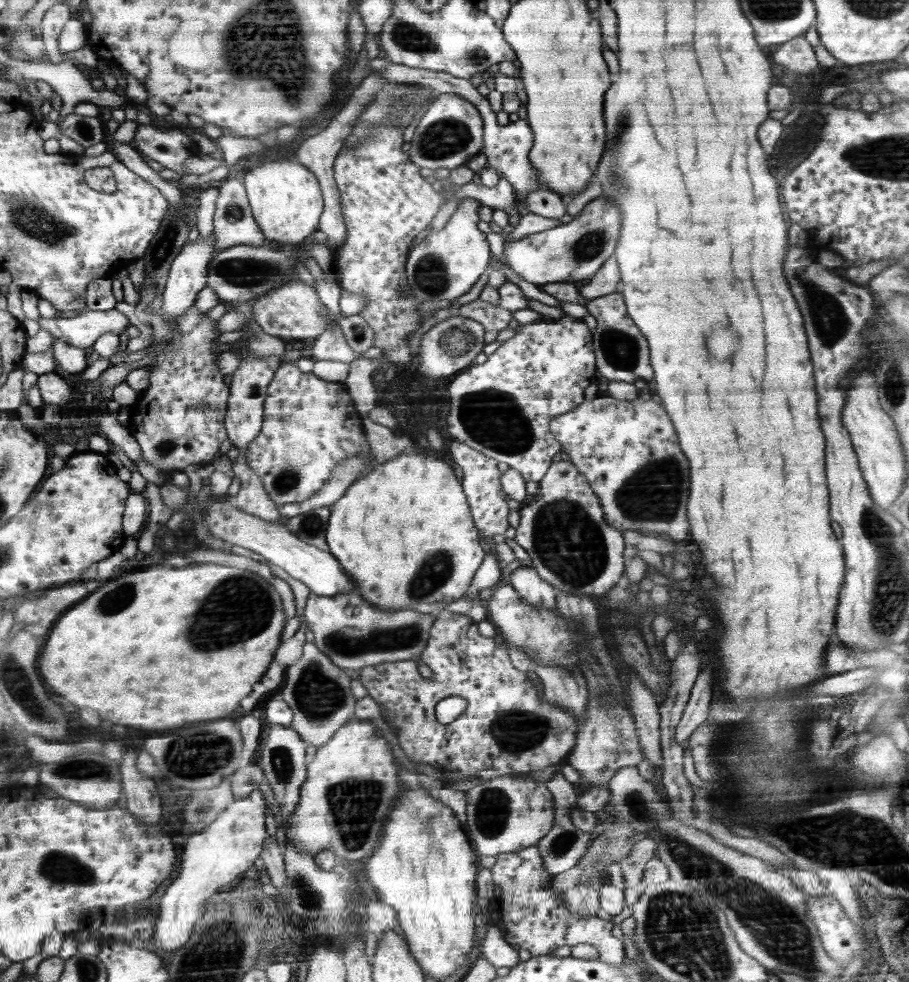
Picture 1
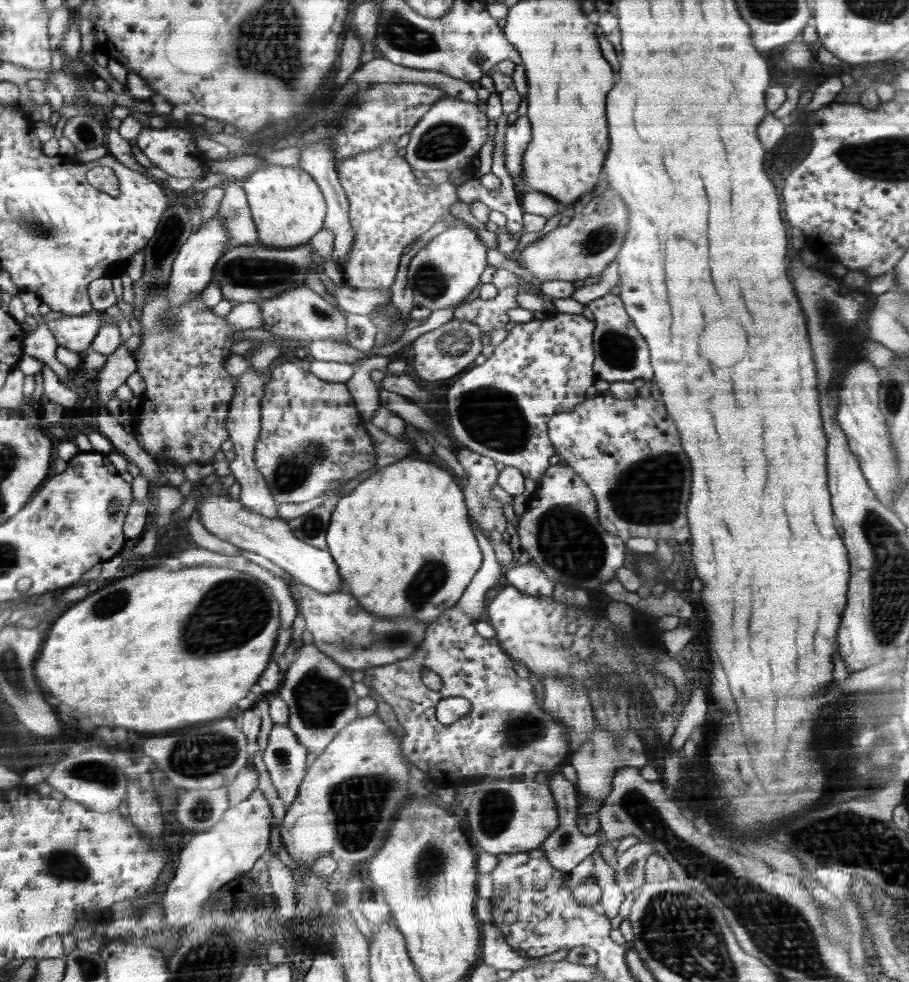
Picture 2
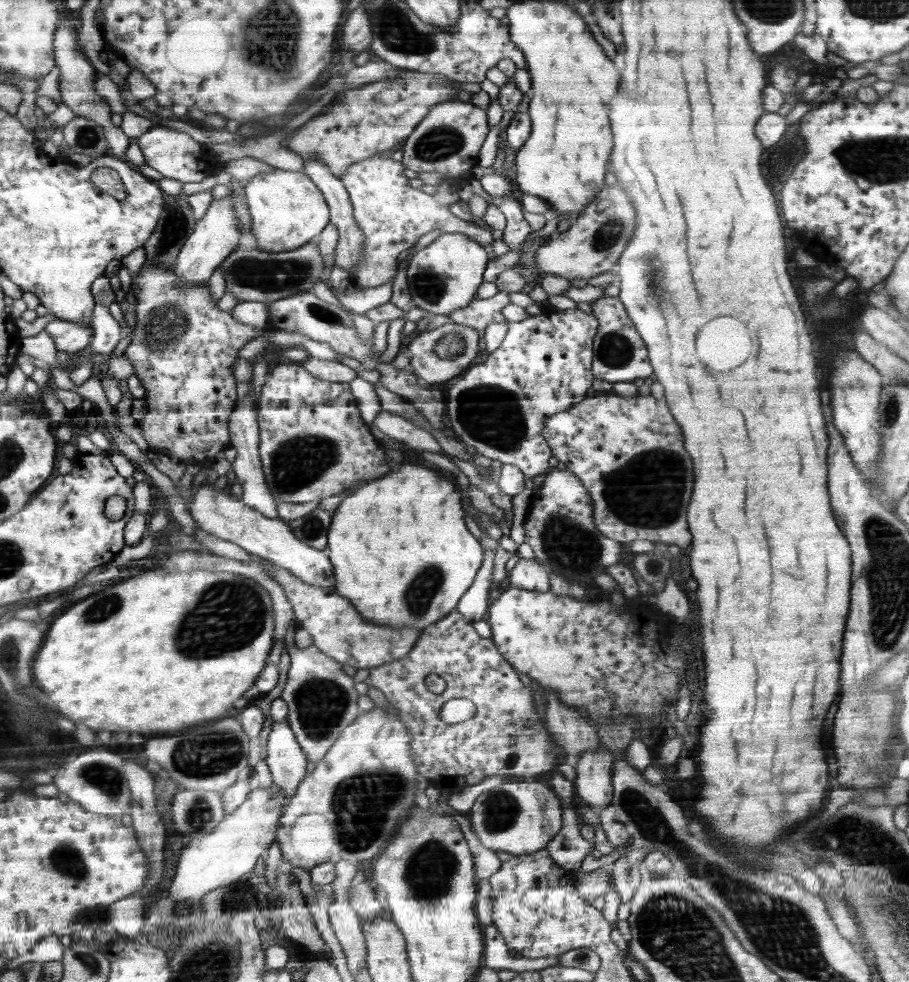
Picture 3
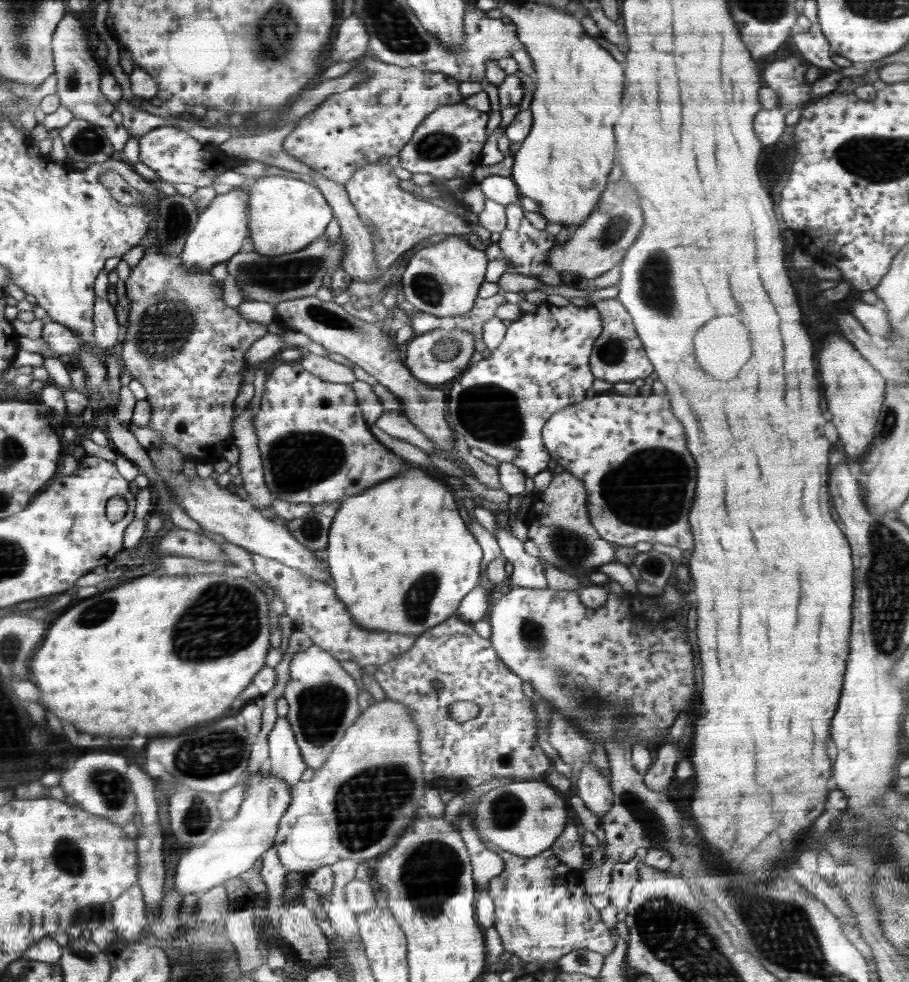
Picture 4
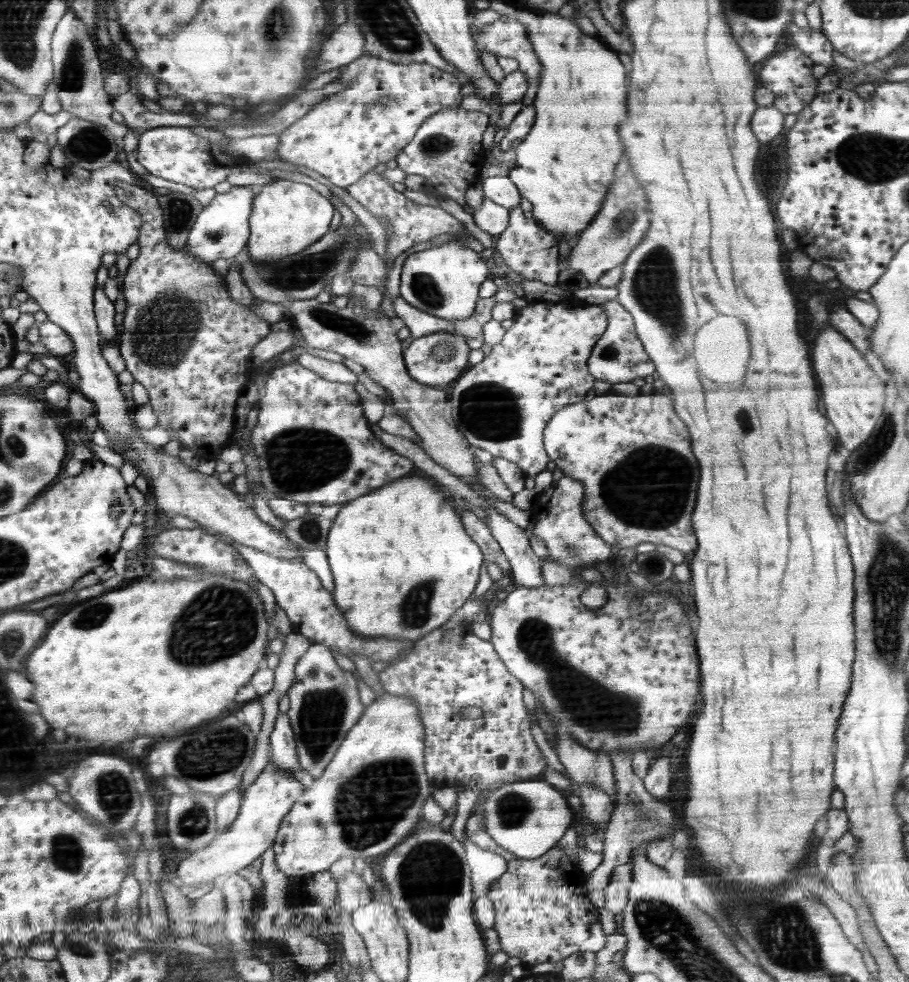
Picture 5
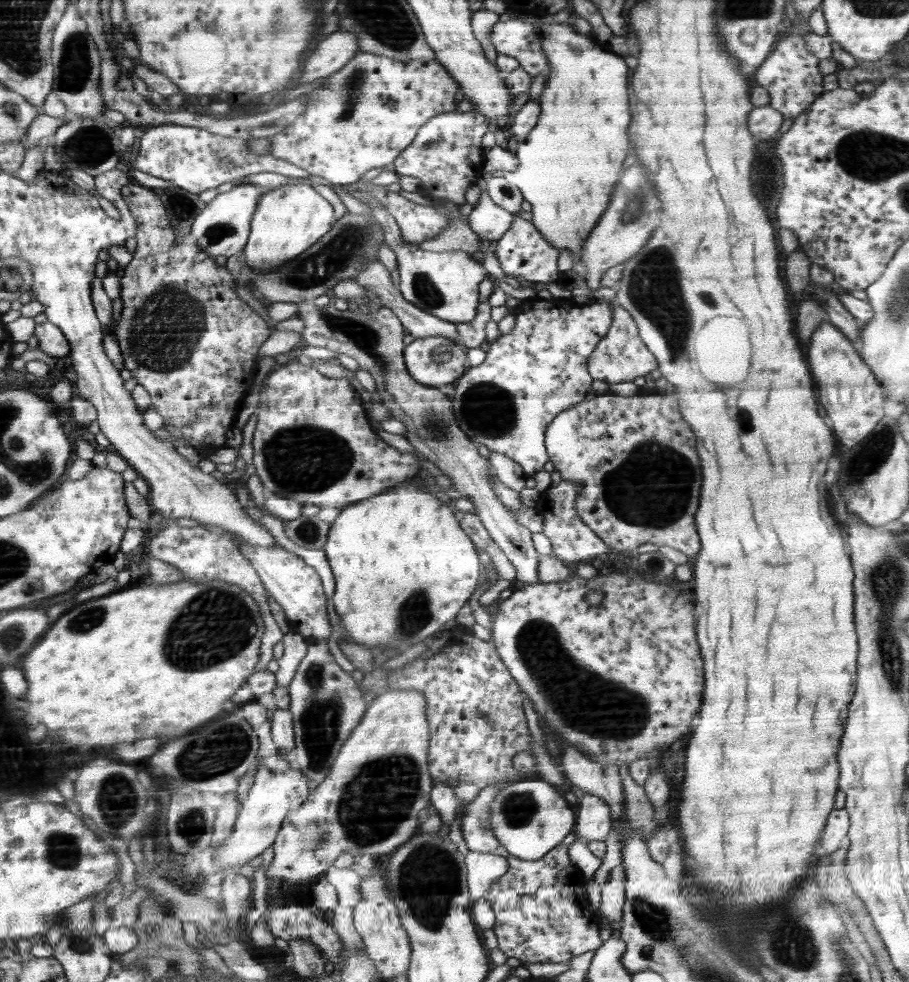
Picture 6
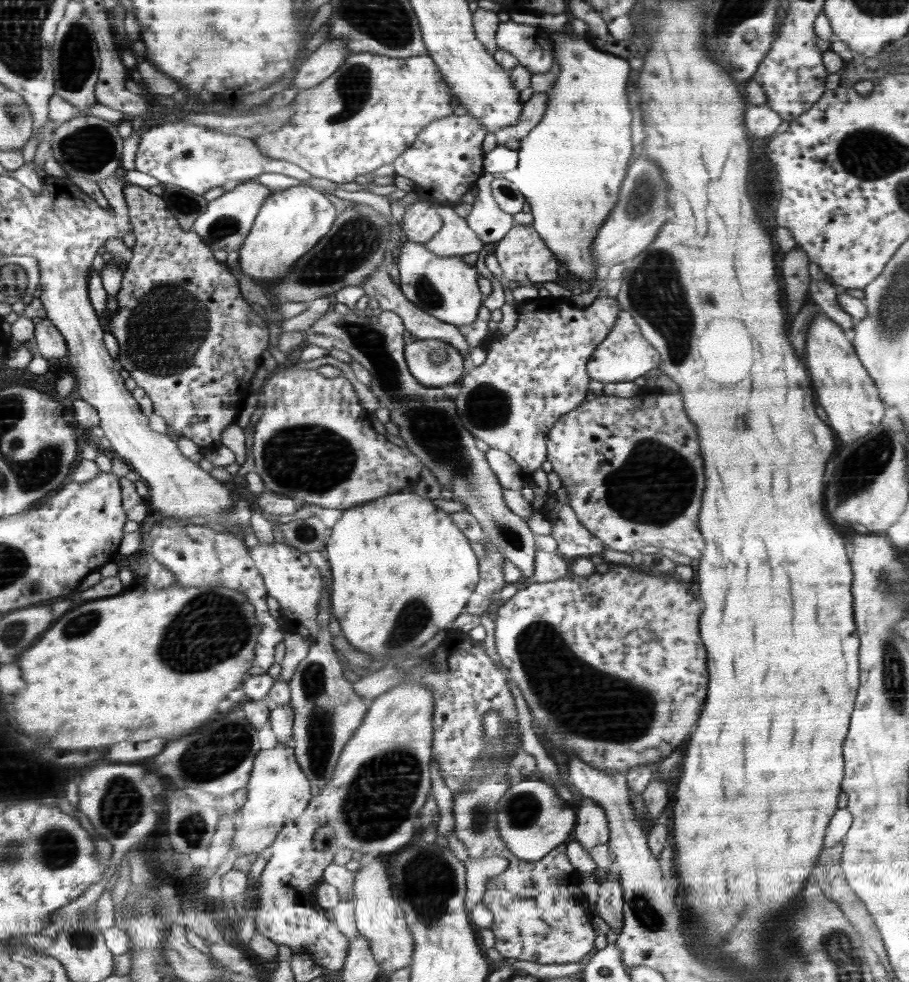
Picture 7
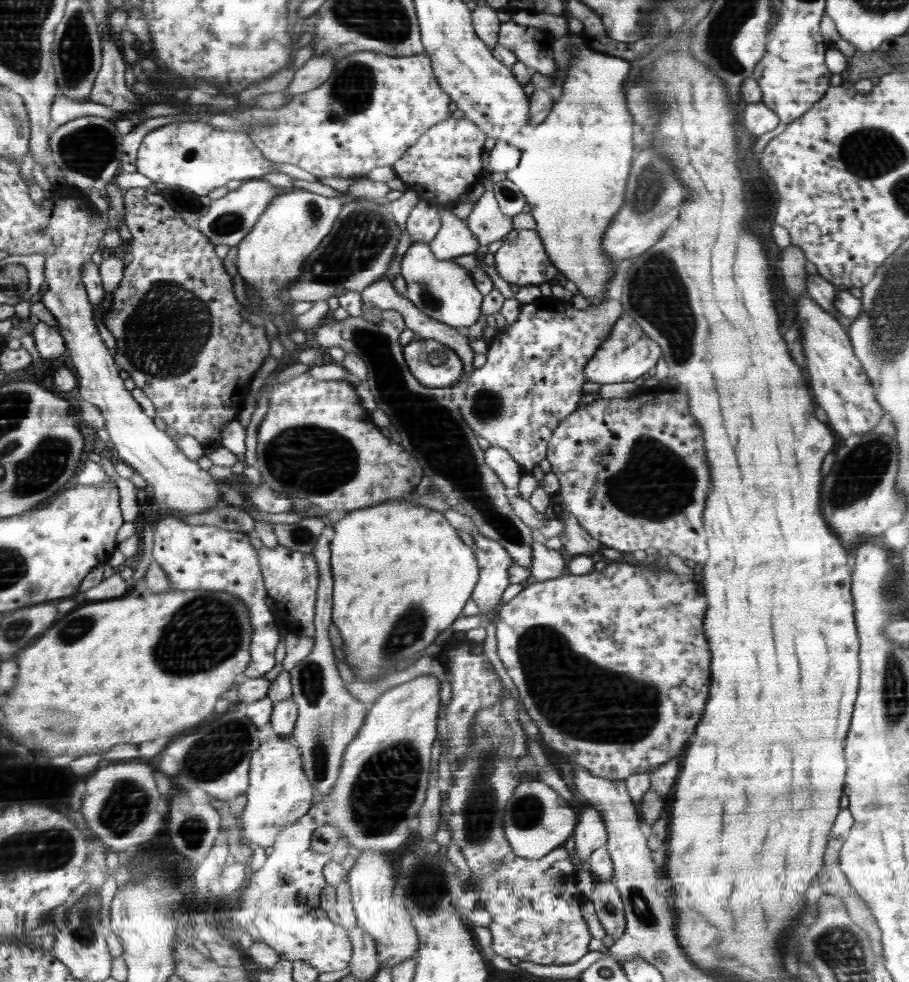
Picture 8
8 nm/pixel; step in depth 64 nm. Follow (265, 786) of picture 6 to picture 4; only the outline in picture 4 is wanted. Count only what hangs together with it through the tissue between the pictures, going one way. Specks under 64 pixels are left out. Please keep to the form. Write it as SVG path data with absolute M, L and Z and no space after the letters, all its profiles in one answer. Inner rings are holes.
M272 773L264 775L255 786L248 787L236 816L230 822L224 822L224 826L218 829L212 840L204 846L192 848L182 858L176 888L182 894L210 892L216 889L218 884L224 884L226 880L250 870L252 864L265 854L268 848L273 848L276 830L280 830L278 822L292 800L293 787Z

